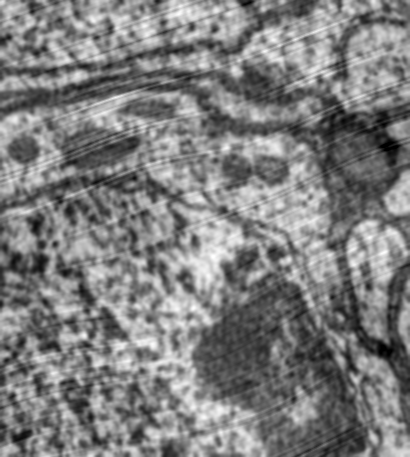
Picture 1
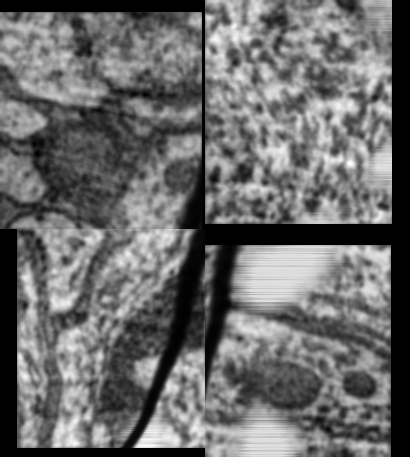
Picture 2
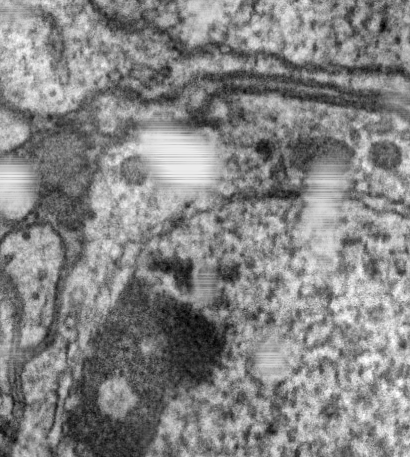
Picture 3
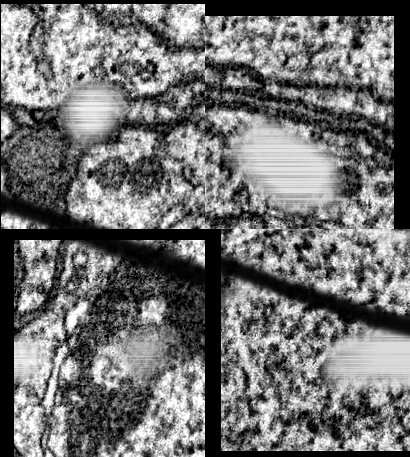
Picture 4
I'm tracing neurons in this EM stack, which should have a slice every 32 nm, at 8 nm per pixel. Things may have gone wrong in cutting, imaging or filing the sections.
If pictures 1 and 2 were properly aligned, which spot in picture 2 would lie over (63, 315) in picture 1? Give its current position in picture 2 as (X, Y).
(308, 50)

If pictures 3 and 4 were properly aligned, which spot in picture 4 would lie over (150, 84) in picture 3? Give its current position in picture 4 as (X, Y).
(135, 80)

